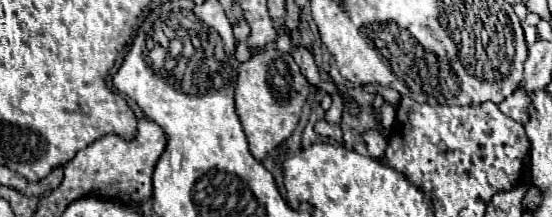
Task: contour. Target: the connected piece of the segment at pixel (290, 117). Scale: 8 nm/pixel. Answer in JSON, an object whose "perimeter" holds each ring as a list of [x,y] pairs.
{"perimeter":[[[264,48],[258,54],[252,54],[252,58],[240,66],[234,96],[236,114],[248,138],[250,152],[258,162],[262,162],[268,152],[272,152],[280,142],[292,136],[302,116],[302,106],[308,94],[310,84],[302,76],[294,58],[276,48]]]}

